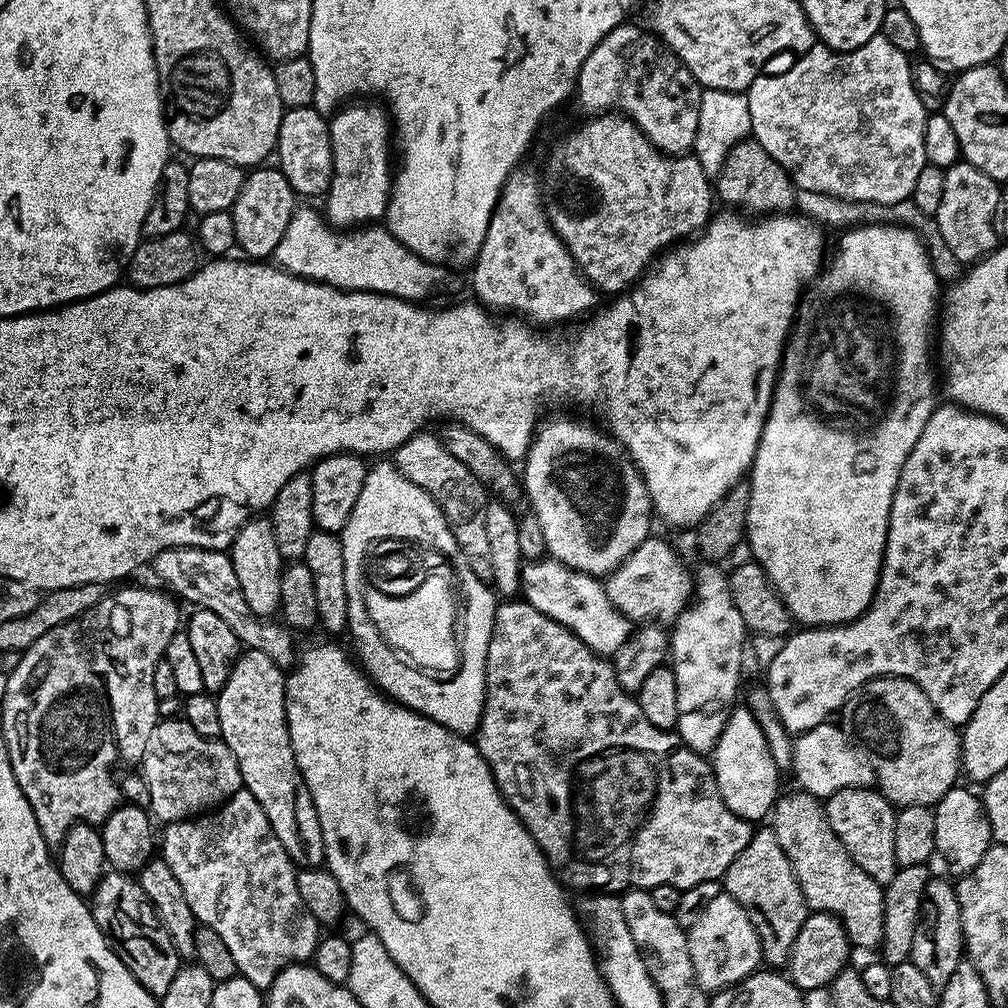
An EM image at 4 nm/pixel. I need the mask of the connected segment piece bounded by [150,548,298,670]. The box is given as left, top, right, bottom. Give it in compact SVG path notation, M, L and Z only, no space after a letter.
M171 548L159 552L150 561L150 568L153 568L157 578L164 582L163 587L185 605L188 603L196 608L214 610L214 614L218 614L218 618L223 618L230 625L230 630L234 630L245 649L266 654L266 658L270 658L270 662L274 662L281 670L291 669L297 663L297 637L292 629L283 623L254 614L254 610L246 606L242 585L234 574L232 558L227 551L219 552L209 548Z

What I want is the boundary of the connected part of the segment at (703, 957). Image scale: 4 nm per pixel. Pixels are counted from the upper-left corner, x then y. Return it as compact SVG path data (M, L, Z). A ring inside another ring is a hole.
M722 894L698 914L698 922L687 929L690 946L690 962L694 962L694 974L705 993L715 994L721 988L729 988L731 984L741 984L751 972L761 967L760 939L758 930L754 930L754 922L750 922L750 914L742 910L736 899Z

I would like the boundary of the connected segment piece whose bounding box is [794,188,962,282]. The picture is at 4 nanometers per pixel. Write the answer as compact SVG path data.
M799 188L795 194L794 206L801 215L807 216L826 228L830 228L830 226L846 228L862 224L903 224L904 227L914 228L919 231L921 239L924 240L928 247L932 269L938 280L954 282L962 274L962 265L960 261L954 258L950 246L947 246L946 242L943 241L942 232L938 229L935 217L922 214L922 210L914 205L911 198L892 204L870 203L839 199L836 196L826 195L824 192L808 191L805 188Z

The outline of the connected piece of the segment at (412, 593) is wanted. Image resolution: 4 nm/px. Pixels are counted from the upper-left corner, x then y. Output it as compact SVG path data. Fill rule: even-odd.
M443 571L429 572L426 582L414 584L408 592L400 596L384 596L382 592L370 590L368 596L362 596L366 610L368 610L368 620L374 624L380 633L386 634L386 642L390 647L396 649L401 656L407 658L415 667L427 670L432 674L452 674L460 666L462 659L461 649L458 647L458 600L452 597L454 592L454 580L451 575L444 576Z

